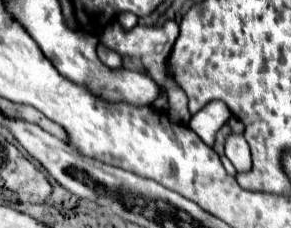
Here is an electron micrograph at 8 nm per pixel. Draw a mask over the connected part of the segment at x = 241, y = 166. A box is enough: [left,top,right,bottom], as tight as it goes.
[225,135,251,171]

